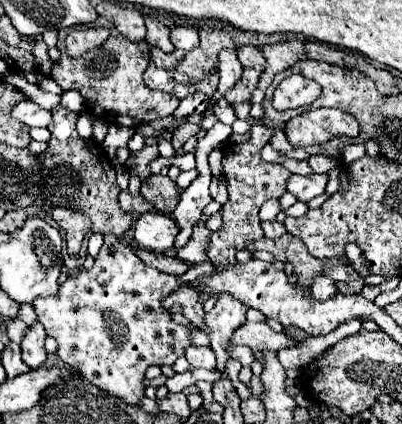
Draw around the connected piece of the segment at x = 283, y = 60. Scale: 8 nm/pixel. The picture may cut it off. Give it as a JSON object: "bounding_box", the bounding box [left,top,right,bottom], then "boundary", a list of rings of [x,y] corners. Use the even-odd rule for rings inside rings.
{"bounding_box":[253,41,307,103],"boundary":[[[287,41],[287,43],[277,43],[277,45],[263,45],[261,51],[265,53],[267,59],[267,69],[259,79],[259,87],[253,93],[253,103],[263,101],[267,87],[271,85],[273,77],[289,67],[293,67],[293,63],[299,63],[301,59],[307,59],[305,55],[305,45],[303,41]]]}

